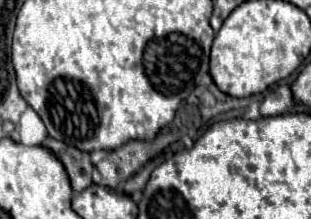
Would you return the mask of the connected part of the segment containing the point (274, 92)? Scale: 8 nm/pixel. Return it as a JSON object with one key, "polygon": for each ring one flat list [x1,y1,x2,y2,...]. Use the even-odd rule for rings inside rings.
{"polygon":[[279,85,275,89,271,89,261,105,261,115,269,117,269,115,281,115,287,113,289,107,293,105,293,93,289,85]]}

